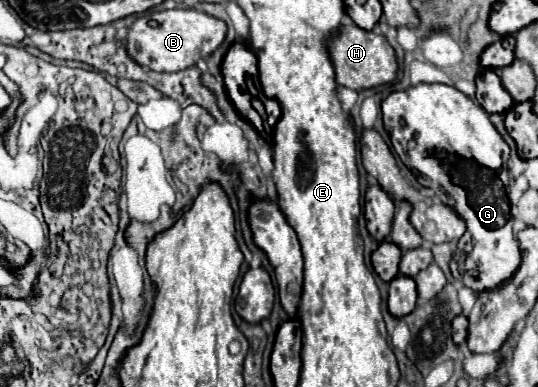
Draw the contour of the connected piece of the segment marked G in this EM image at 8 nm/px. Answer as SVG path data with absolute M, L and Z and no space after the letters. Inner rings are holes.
M418 84L404 92L392 92L382 102L382 120L388 136L392 138L392 146L398 152L400 160L416 172L420 178L418 182L426 188L432 188L436 196L450 208L456 210L456 214L466 222L466 232L458 242L458 248L452 256L450 270L456 280L460 280L466 288L474 292L494 290L502 284L506 284L520 268L522 256L518 248L518 240L512 228L512 216L510 216L510 200L506 194L506 188L496 184L498 170L506 168L510 148L504 142L504 138L498 134L496 126L490 122L490 116L474 104L468 96L464 96L460 90L444 84ZM476 268L480 274L478 278L468 276L468 270Z

